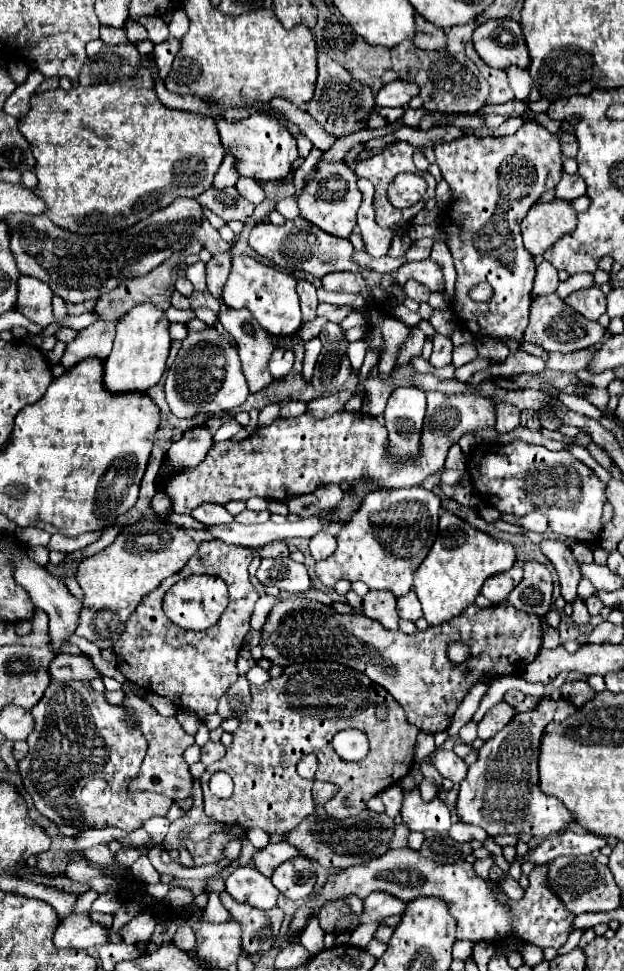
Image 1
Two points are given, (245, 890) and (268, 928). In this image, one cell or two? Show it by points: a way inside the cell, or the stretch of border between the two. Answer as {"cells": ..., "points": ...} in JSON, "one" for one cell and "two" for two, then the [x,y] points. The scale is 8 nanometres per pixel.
{"cells":"two","points":[[226,890],[236,901],[251,905],[256,909],[270,910],[277,906]]}

